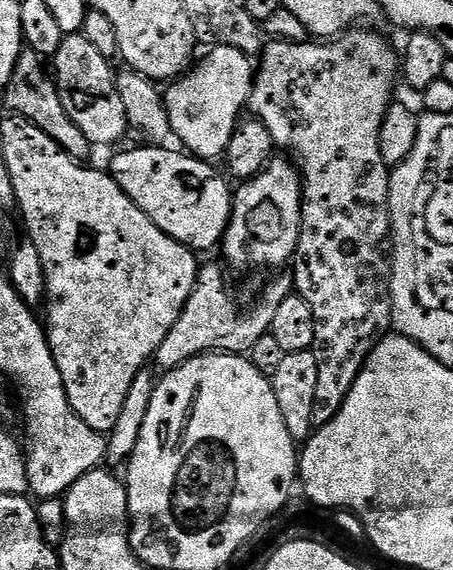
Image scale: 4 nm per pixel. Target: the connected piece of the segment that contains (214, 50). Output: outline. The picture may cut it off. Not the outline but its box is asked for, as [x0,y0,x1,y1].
[163,44,255,162]

